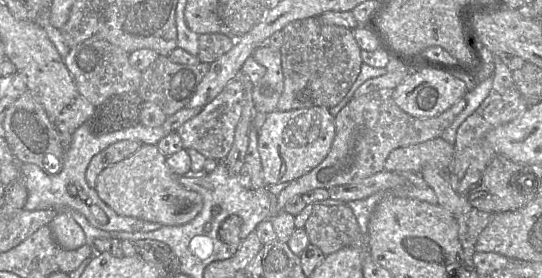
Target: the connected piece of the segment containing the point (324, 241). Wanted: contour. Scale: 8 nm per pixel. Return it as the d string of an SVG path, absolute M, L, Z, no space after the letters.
M316 205L305 224L312 245L327 256L344 247L365 250L367 237L361 232L352 209L347 205Z

